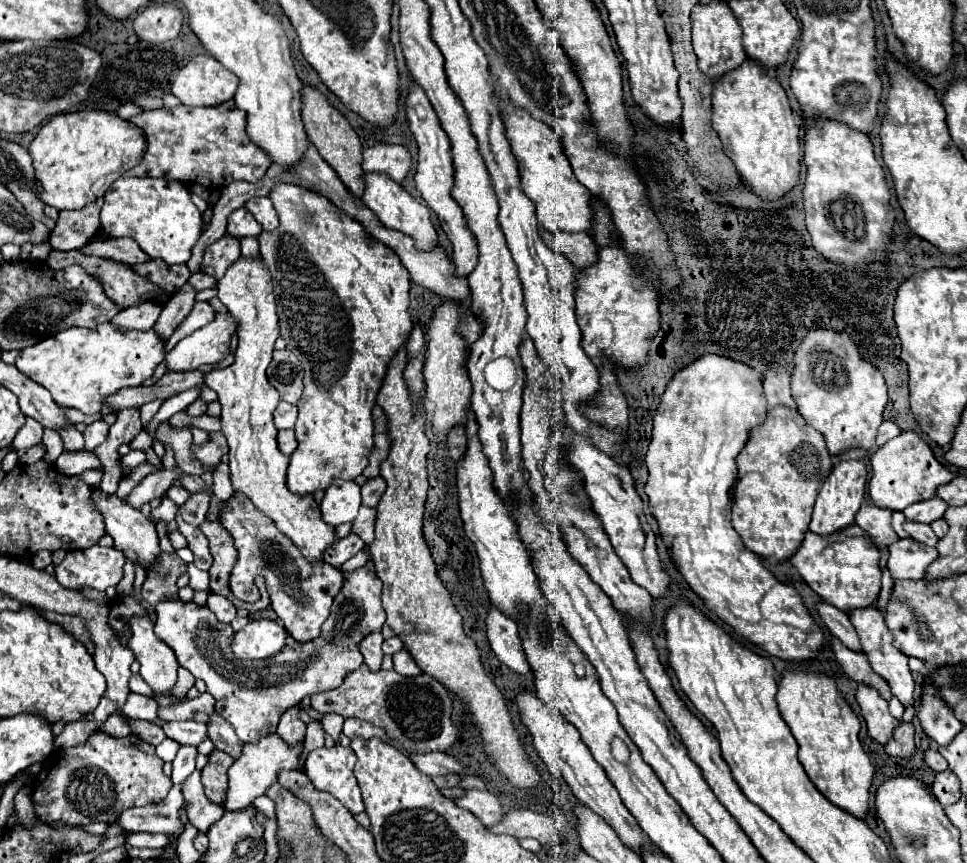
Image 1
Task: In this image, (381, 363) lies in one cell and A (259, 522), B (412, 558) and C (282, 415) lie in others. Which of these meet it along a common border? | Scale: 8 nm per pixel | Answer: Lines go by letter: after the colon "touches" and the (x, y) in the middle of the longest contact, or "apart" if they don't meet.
A: apart
B: touches (387, 372)
C: touches (297, 416)

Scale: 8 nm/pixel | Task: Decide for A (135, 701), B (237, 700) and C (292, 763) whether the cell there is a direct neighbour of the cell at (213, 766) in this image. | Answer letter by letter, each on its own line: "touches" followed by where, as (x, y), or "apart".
A: apart
B: apart
C: touches (227, 782)

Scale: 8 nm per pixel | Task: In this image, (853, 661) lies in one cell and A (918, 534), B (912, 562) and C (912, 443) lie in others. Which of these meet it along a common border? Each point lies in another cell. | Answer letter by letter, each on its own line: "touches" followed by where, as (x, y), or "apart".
A: apart
B: apart
C: apart

